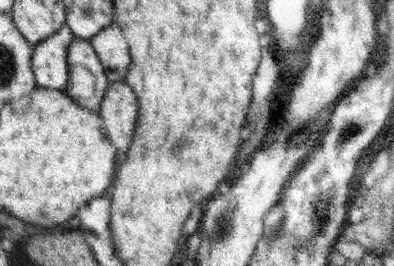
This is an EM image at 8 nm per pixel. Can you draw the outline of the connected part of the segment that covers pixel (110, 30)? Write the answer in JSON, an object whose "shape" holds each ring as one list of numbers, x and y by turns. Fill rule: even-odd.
{"shape":[[113,22,89,39,109,82,124,82,131,62,129,45]]}

